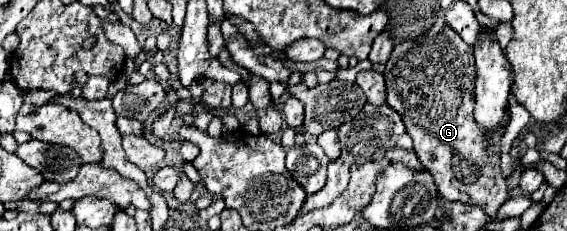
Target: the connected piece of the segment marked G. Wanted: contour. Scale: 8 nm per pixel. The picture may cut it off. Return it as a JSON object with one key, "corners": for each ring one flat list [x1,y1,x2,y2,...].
{"corners":[[442,18,416,40,406,40,394,46,388,62,386,62,386,88,388,88,388,106,396,110,406,126,406,132,414,140,414,152,426,170,432,170,438,194,444,200,458,200,464,204,480,206,486,214,496,214,500,206,508,200,508,184,500,172,500,138,506,132,508,122,504,122,504,130,496,134,496,142,492,142,492,150,484,146,484,134,474,120,474,54,472,48,450,28]]}

